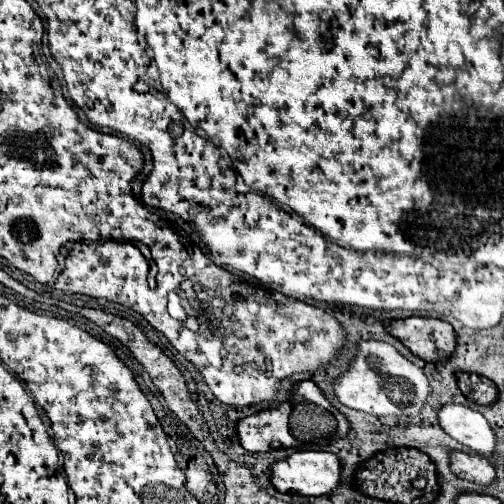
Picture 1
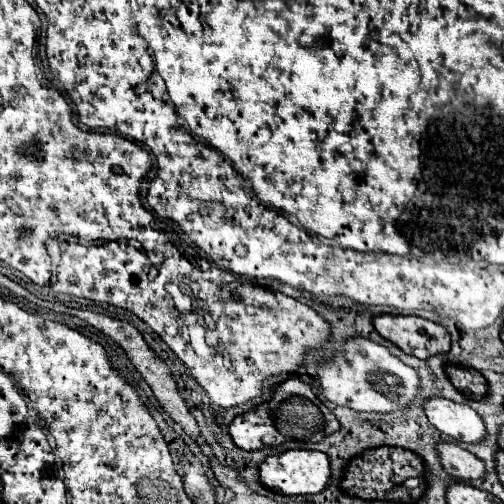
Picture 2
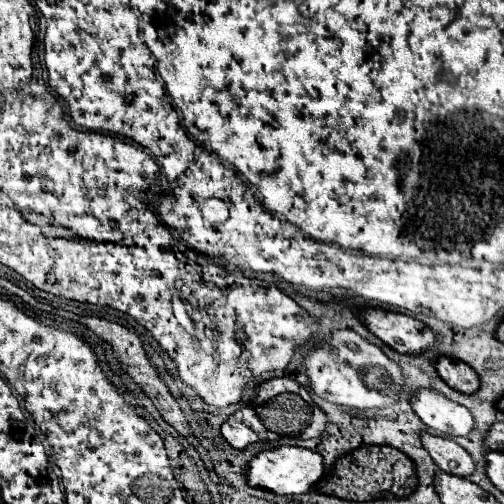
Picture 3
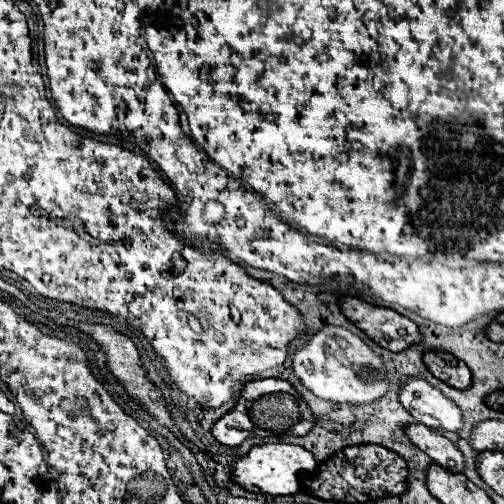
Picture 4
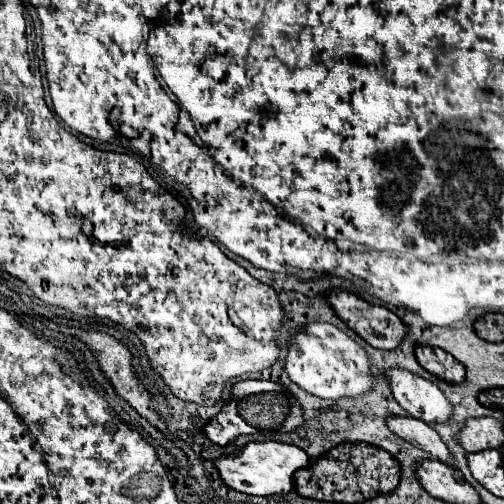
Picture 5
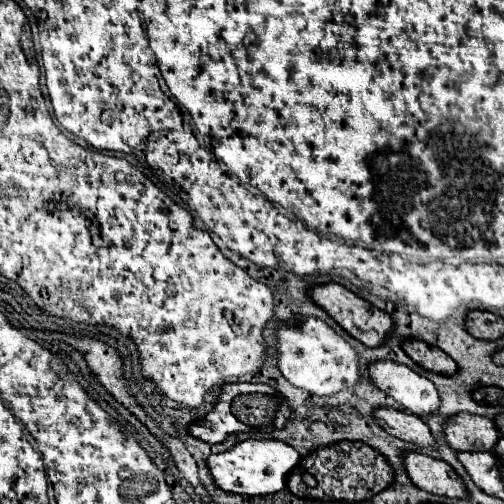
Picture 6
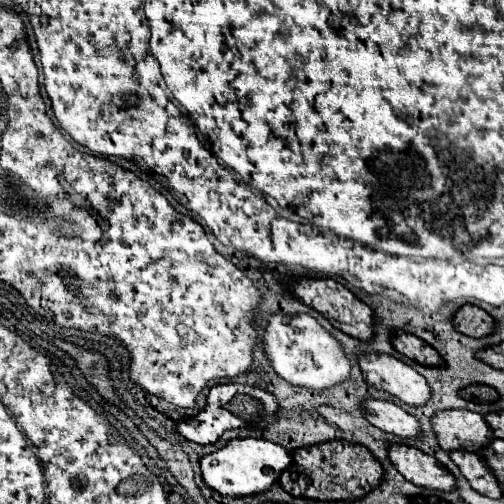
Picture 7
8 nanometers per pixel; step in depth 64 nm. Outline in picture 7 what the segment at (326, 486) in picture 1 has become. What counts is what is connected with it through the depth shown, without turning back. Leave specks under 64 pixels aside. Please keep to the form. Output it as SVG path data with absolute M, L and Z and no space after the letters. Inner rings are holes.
M236 438L230 440L224 448L200 458L202 480L208 488L216 490L222 496L246 496L268 490L278 482L280 472L292 462L292 456L274 442L260 438Z

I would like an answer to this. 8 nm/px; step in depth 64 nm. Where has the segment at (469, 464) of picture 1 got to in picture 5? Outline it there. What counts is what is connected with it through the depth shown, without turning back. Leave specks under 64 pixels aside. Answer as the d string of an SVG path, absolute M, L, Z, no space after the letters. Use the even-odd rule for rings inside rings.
M388 416L388 428L402 440L430 452L434 458L444 460L446 464L452 464L452 456L446 448L446 444L440 440L434 428L430 428L426 422L416 420L412 416Z

